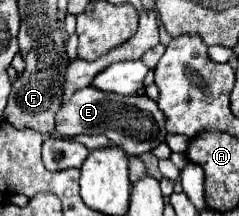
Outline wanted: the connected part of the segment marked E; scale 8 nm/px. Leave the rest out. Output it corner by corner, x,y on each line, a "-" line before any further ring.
94,87
76,91
70,101
62,103
56,113
56,137
76,137
76,135
106,135
114,145
118,145
126,155
142,155
164,141
164,113
158,103
146,95
116,95

